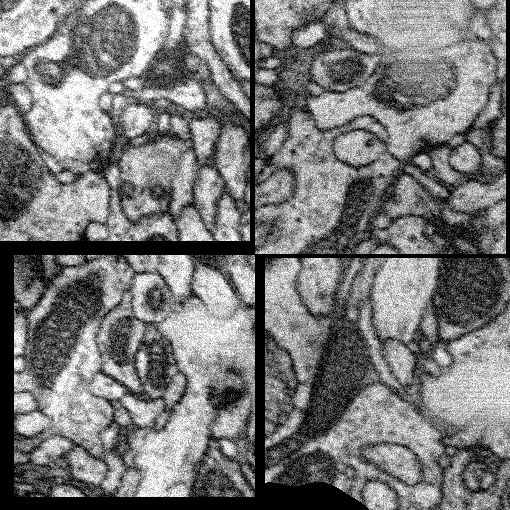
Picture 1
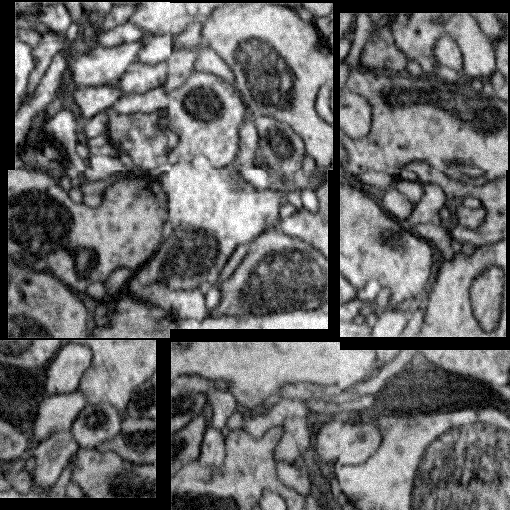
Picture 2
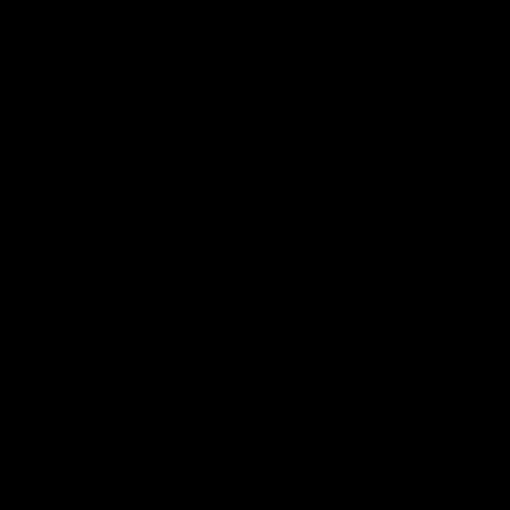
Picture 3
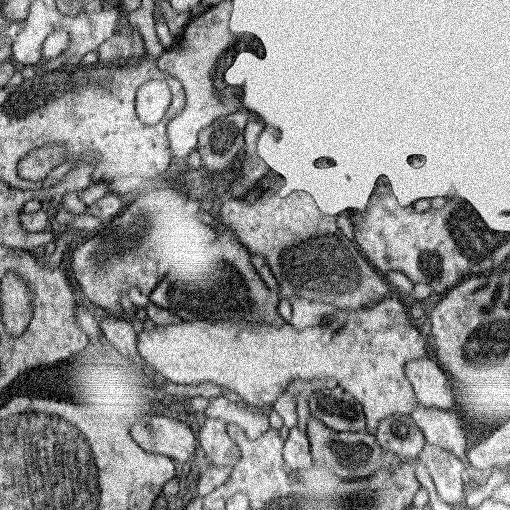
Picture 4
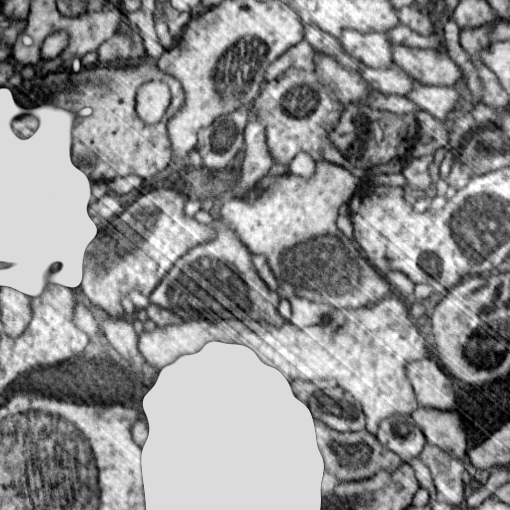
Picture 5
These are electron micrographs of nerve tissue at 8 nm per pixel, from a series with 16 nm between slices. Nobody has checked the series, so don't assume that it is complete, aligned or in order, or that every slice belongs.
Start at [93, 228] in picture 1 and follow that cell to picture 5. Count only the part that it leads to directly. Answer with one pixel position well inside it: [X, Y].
[302, 165]

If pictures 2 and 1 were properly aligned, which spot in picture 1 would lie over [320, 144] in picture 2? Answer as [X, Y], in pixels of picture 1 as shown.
[331, 108]

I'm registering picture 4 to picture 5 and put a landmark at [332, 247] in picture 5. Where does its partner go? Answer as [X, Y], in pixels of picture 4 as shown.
[332, 247]

